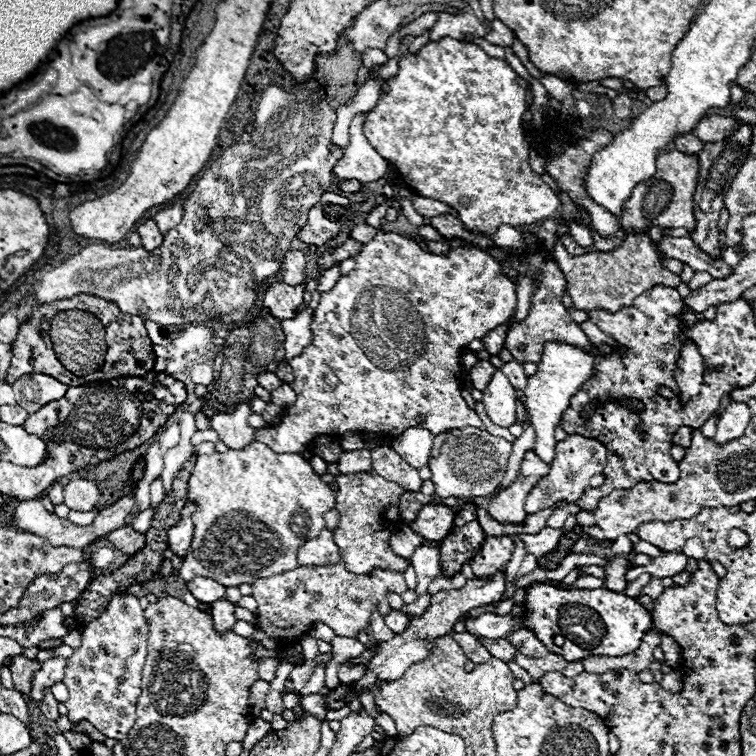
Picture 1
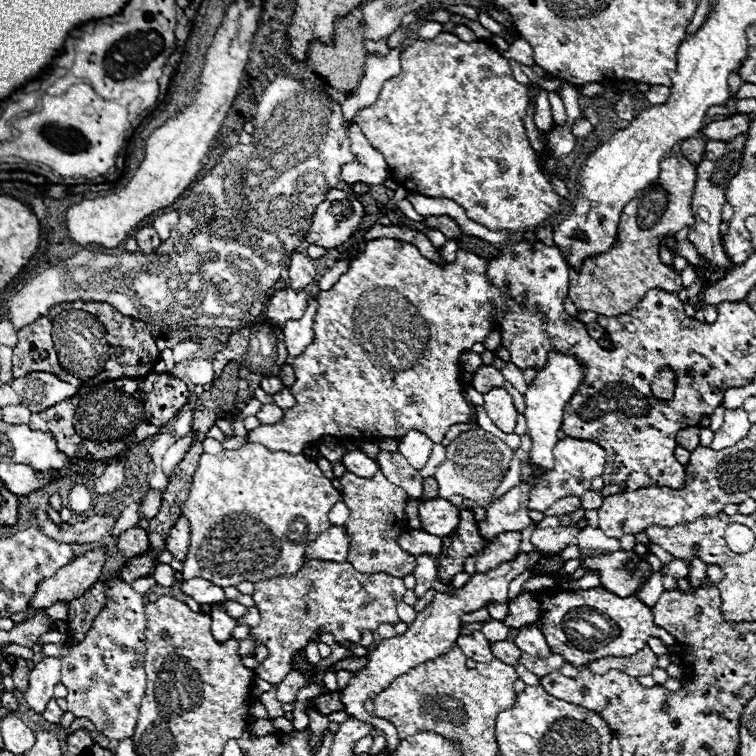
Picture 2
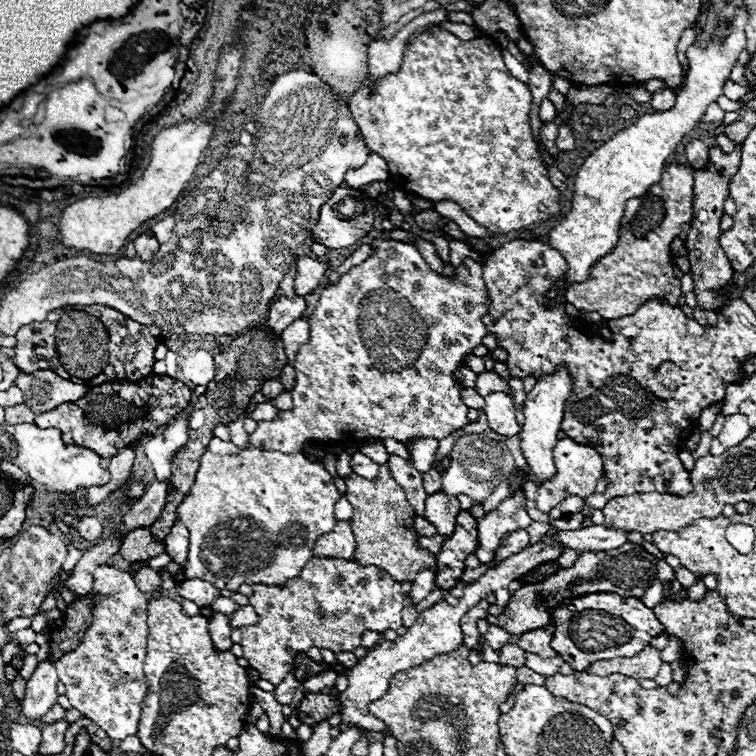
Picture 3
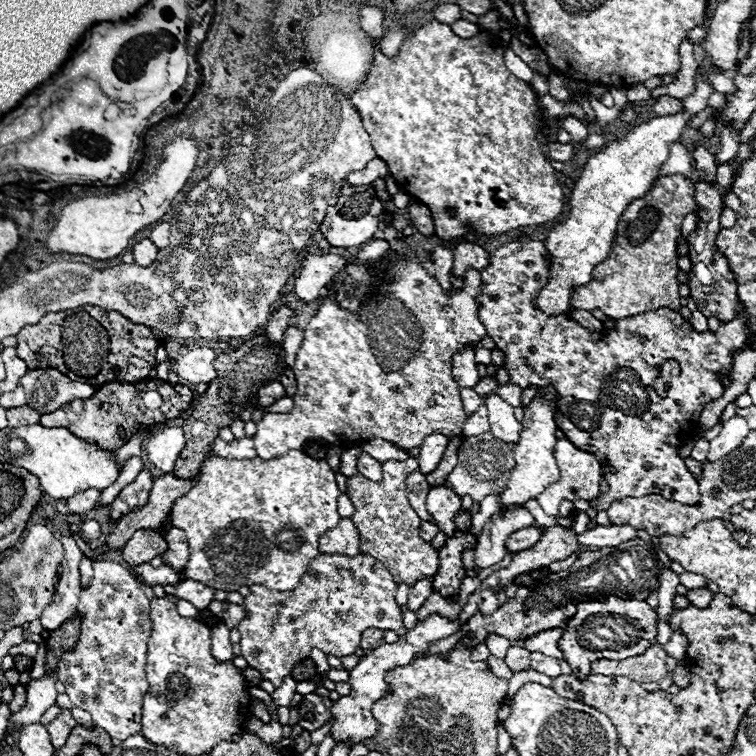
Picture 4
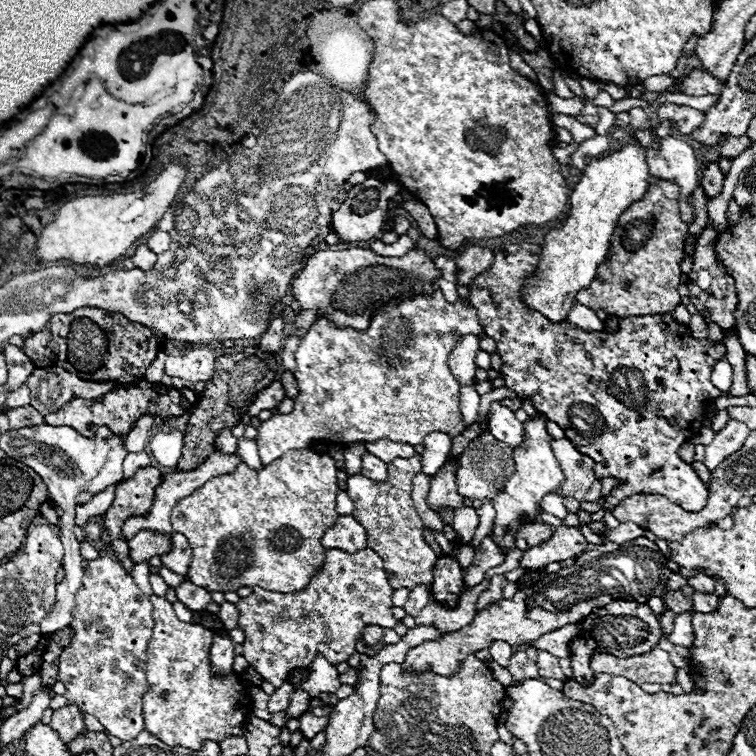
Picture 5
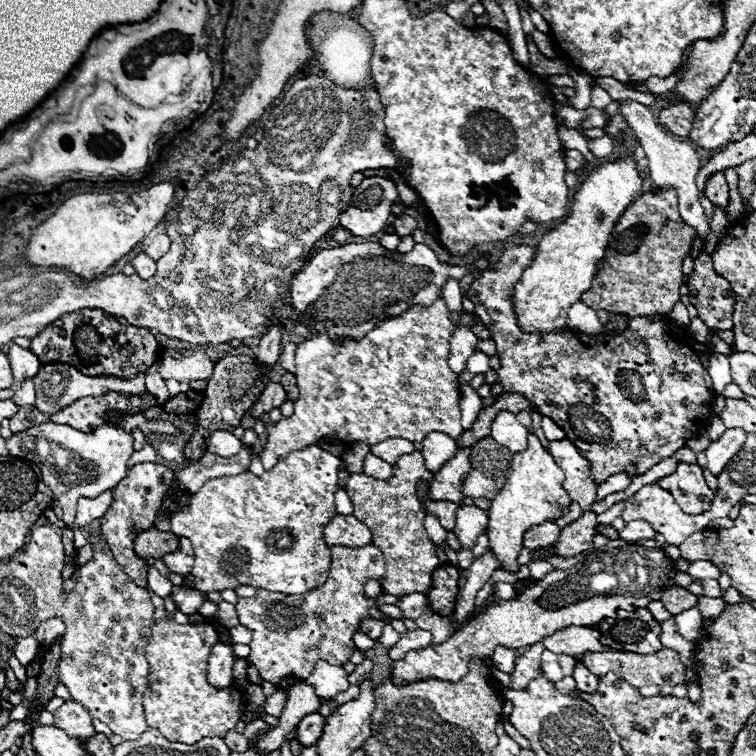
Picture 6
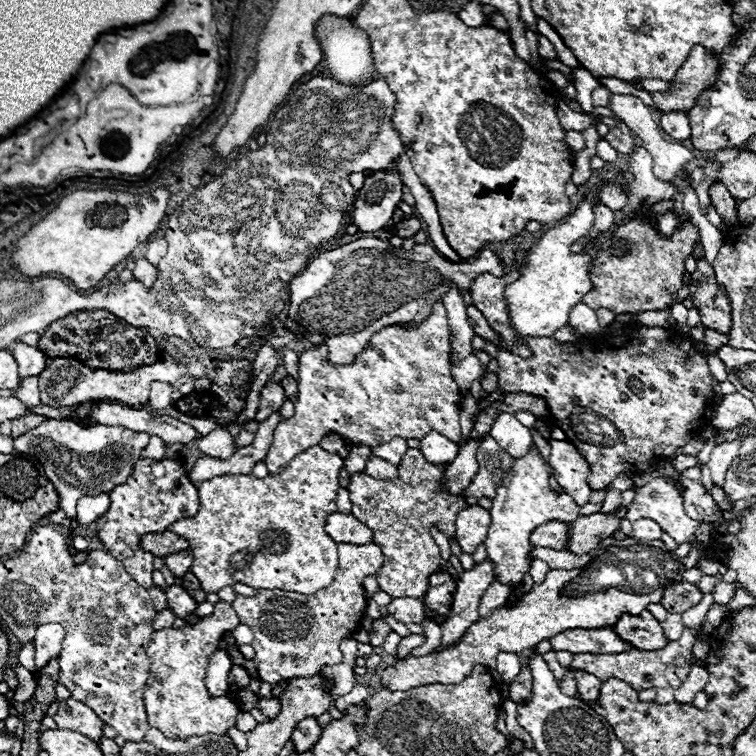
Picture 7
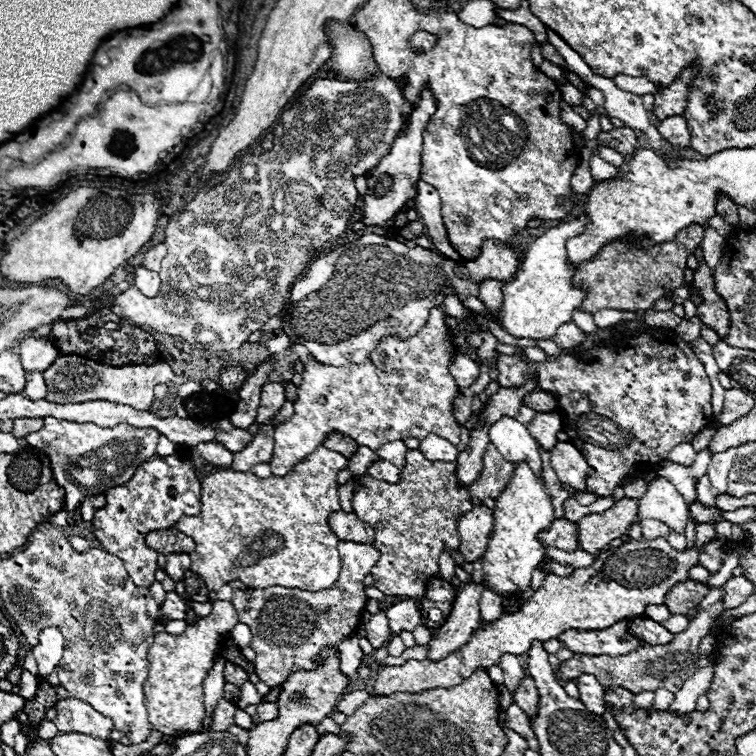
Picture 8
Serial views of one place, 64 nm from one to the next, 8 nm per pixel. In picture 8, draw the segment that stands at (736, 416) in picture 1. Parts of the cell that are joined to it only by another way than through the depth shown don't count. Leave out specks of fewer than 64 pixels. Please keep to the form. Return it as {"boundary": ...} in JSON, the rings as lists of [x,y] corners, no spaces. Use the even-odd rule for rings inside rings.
{"boundary":[[[736,448],[726,450],[726,454],[716,454],[712,456],[712,462],[708,466],[708,478],[710,478],[710,490],[714,496],[726,494],[726,486],[728,486],[728,470],[734,462],[736,456]]]}

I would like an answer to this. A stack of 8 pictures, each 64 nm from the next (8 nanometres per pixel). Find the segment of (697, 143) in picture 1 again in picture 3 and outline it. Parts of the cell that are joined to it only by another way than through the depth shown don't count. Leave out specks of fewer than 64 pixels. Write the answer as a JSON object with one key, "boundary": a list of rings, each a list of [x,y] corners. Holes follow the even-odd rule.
{"boundary":[[[694,140],[690,144],[686,144],[686,150],[684,150],[686,158],[688,158],[688,164],[694,168],[694,170],[702,170],[706,168],[706,162],[710,160],[708,156],[708,146],[700,140]]]}

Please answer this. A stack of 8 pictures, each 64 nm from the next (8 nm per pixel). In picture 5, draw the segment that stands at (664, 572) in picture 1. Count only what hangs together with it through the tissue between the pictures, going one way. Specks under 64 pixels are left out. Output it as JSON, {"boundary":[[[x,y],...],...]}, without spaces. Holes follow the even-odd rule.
{"boundary":[[[694,576],[694,578],[688,578],[688,584],[694,586],[698,592],[706,592],[706,594],[714,594],[714,586],[716,586],[716,580],[714,578],[708,578],[708,576]]]}

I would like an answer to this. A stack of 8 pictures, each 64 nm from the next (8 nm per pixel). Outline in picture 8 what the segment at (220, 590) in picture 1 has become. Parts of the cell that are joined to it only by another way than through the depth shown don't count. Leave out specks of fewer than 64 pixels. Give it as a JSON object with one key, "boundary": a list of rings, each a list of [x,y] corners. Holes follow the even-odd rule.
{"boundary":[[[168,592],[166,600],[164,600],[162,608],[160,608],[160,618],[166,620],[166,622],[170,622],[170,620],[184,620],[186,612],[188,612],[188,608],[186,608],[184,600],[176,592]]]}

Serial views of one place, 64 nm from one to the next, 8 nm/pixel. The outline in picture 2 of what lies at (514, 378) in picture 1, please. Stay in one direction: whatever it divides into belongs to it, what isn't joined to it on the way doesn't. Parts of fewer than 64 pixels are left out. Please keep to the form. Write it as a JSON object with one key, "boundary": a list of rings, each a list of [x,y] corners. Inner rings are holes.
{"boundary":[[[508,362],[506,366],[504,366],[504,370],[502,370],[502,374],[504,374],[504,378],[520,392],[520,394],[524,394],[526,392],[526,382],[524,382],[524,376],[522,376],[522,372],[518,372],[516,368],[512,368],[512,364]]]}

